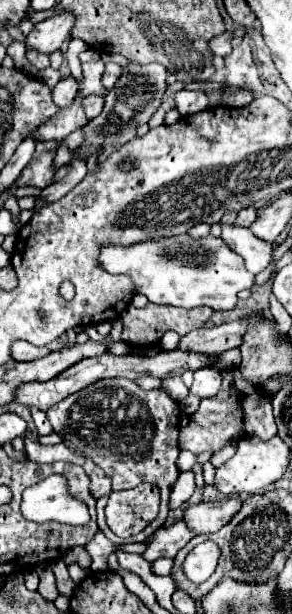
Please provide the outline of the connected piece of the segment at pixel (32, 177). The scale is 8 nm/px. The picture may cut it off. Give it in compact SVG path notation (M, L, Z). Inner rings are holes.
M45 141L37 143L31 163L21 171L21 177L17 179L17 187L37 187L45 189L47 185L55 183L55 153L59 149L61 141Z

